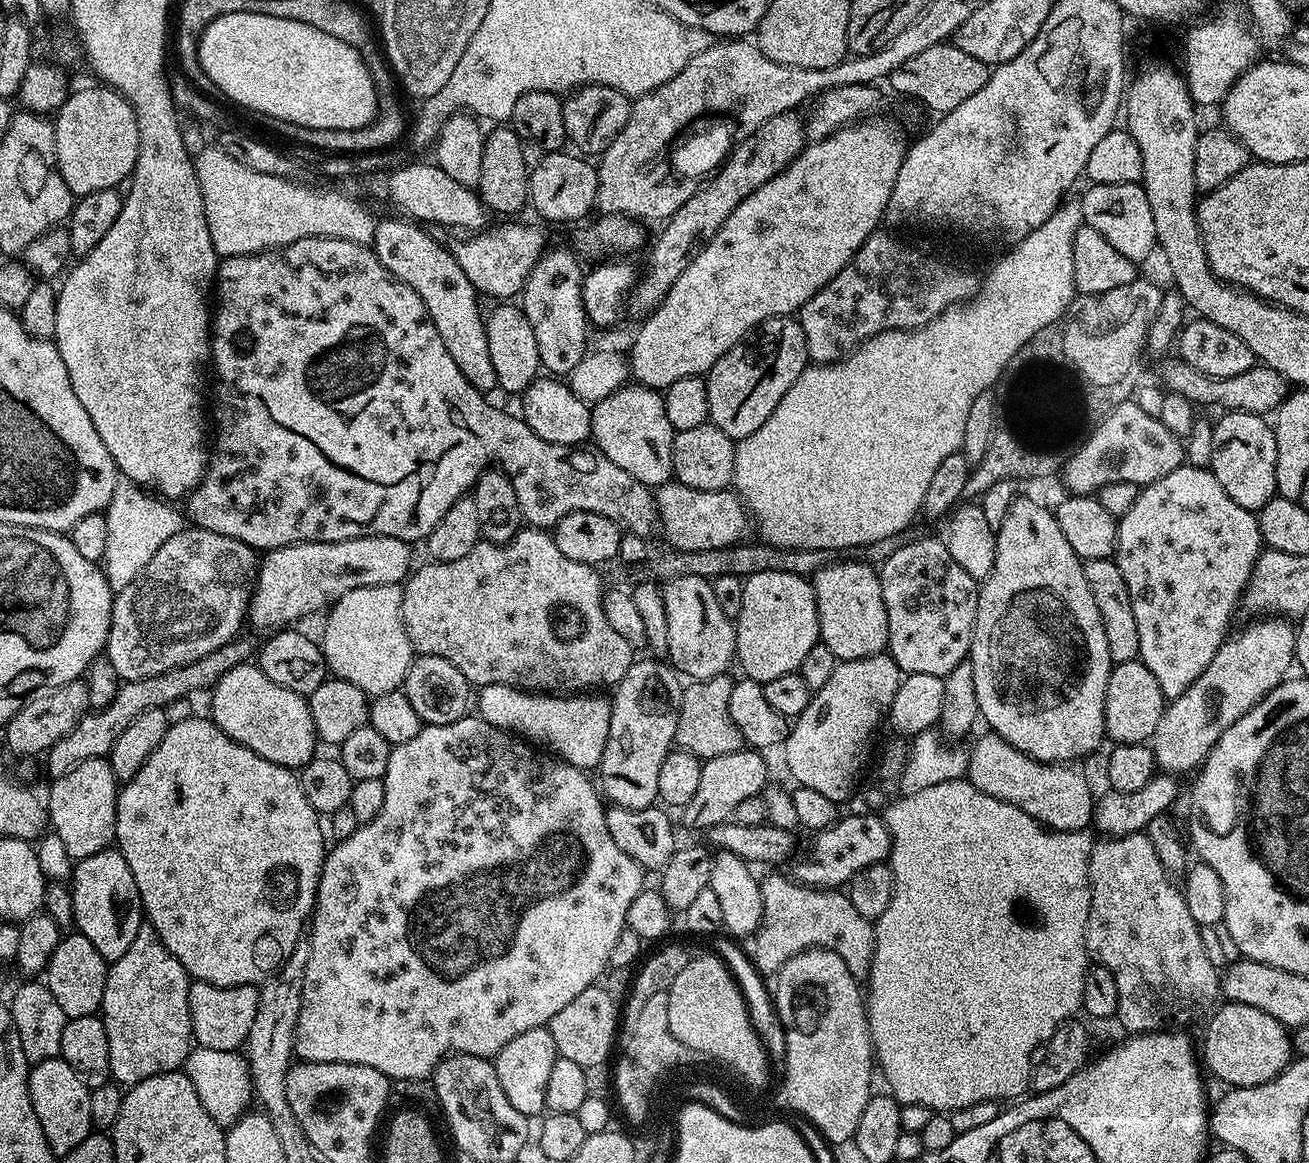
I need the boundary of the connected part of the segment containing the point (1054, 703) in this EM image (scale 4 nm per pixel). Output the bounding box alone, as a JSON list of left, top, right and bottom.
[970,498,1113,764]

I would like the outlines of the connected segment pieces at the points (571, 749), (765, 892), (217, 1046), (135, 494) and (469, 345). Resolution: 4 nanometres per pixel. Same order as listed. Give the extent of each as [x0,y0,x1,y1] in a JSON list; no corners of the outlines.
[[478,684,612,770],[746,876,876,981],[188,980,259,1052],[102,479,180,593],[371,218,497,394]]

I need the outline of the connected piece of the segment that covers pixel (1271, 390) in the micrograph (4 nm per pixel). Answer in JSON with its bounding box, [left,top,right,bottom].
[1160,358,1290,416]

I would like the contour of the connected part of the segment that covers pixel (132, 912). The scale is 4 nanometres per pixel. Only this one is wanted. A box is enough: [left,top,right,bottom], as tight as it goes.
[70,846,142,962]

